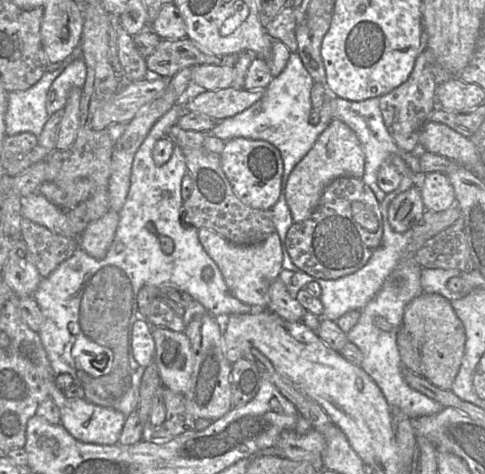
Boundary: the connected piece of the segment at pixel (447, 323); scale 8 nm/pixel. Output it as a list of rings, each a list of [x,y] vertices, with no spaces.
[[[422,292],[406,307],[402,326],[413,334],[419,345],[422,376],[437,387],[450,390],[460,370],[466,345],[465,329],[452,302],[439,294]]]

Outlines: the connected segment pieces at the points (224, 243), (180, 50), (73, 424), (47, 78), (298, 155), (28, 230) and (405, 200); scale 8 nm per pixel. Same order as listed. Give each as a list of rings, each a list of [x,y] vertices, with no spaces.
[[[198,229],[198,238],[206,253],[217,264],[230,293],[255,309],[265,309],[269,302],[269,287],[283,270],[283,243],[276,233],[257,245],[236,245],[214,230]]]
[[[188,38],[162,40],[152,54],[145,58],[151,75],[170,78],[184,68],[199,65],[232,65],[237,55],[217,56],[205,53]]]
[[[54,383],[50,398],[60,409],[60,423],[75,439],[99,445],[118,442],[127,419],[123,413],[112,408],[89,402],[86,398],[67,398]]]
[[[81,43],[54,71],[46,71],[32,87],[21,91],[7,92],[5,134],[8,136],[30,132],[39,136],[49,114],[46,109],[47,94],[53,81],[66,67],[81,57]]]
[[[292,53],[282,72],[275,76],[261,100],[243,112],[219,121],[208,134],[223,141],[233,138],[264,140],[274,145],[280,152],[283,162],[283,187],[294,167],[311,150],[318,137],[320,128],[324,127],[330,118],[330,101],[323,103],[320,119],[317,125],[310,122],[313,102],[311,98],[315,82],[304,67],[299,55]]]
[[[23,217],[20,238],[25,242],[41,278],[49,276],[79,248],[78,237],[56,234]]]
[[[413,186],[391,201],[387,219],[396,232],[405,232],[421,220],[426,211],[419,187]]]

